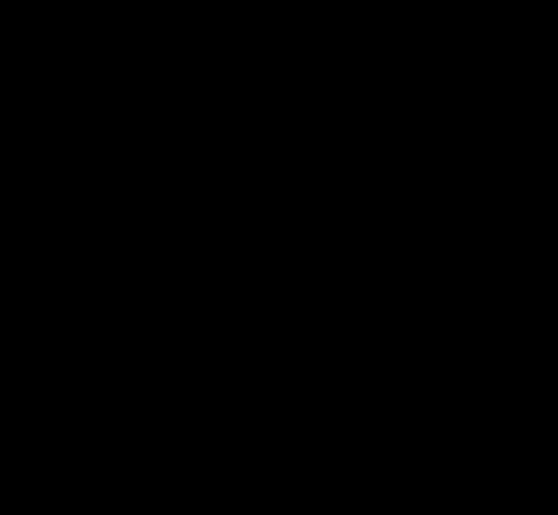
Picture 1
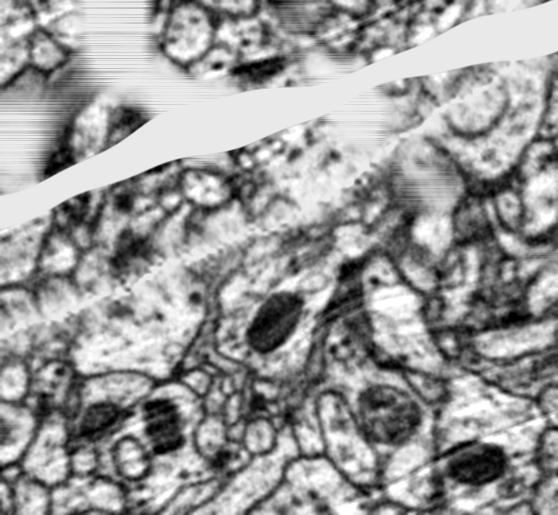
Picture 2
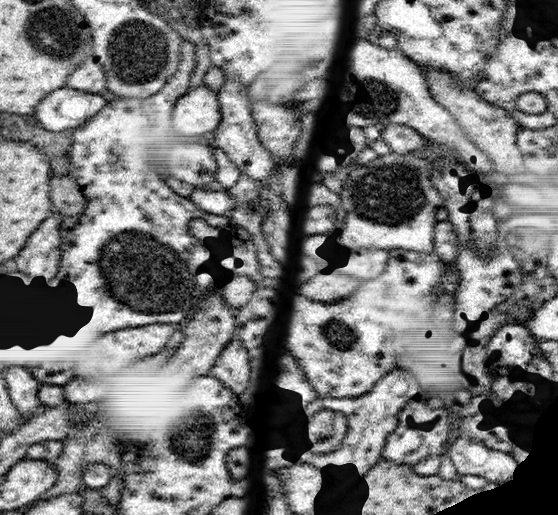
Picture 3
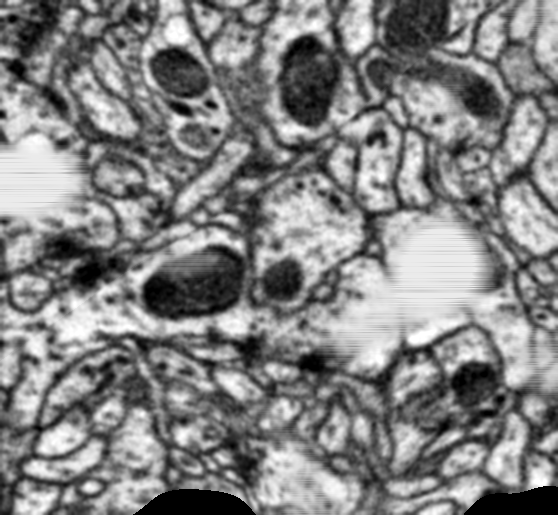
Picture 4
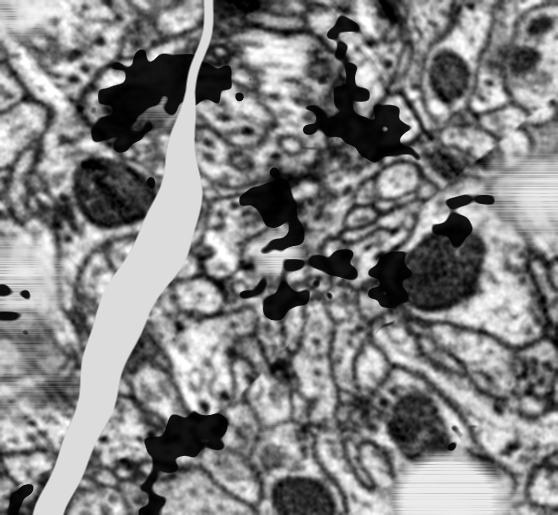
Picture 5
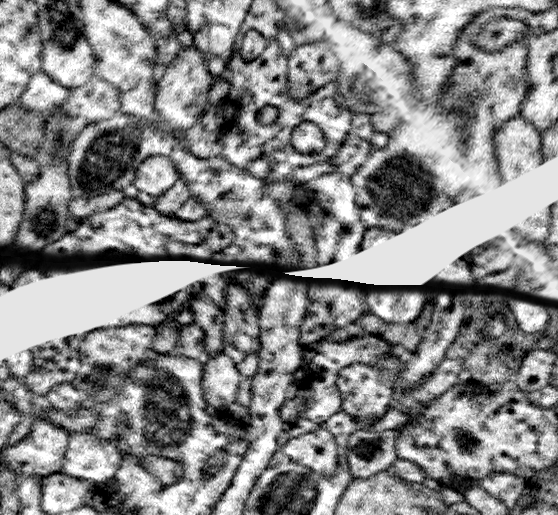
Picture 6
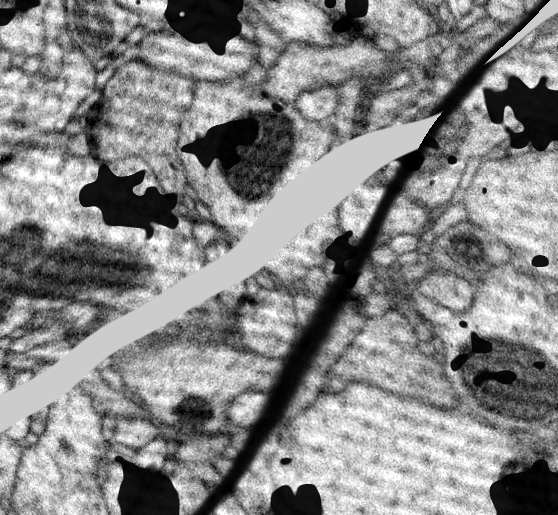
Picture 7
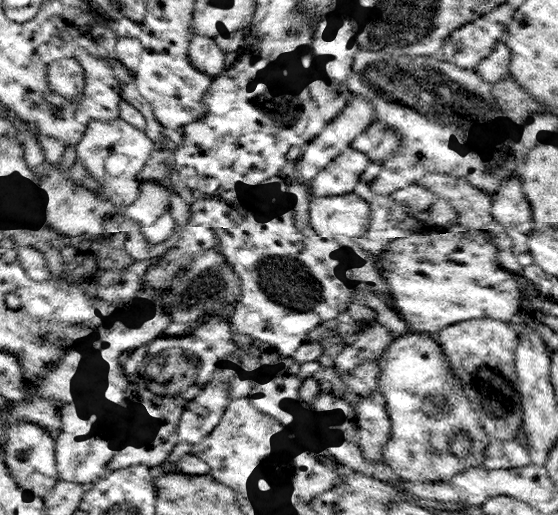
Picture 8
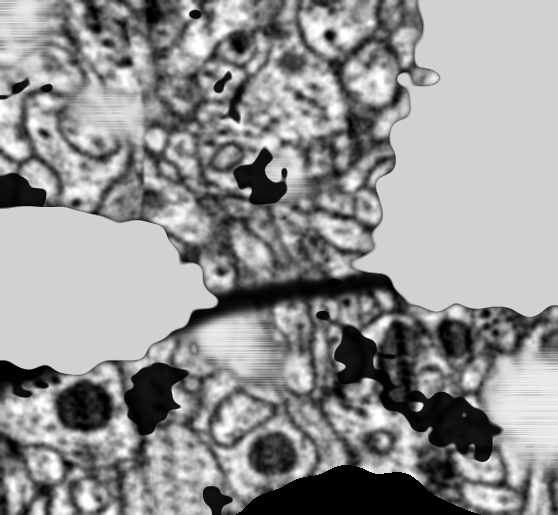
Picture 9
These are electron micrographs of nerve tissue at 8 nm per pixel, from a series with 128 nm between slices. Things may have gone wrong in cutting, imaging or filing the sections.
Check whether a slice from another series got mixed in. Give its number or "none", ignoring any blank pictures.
7

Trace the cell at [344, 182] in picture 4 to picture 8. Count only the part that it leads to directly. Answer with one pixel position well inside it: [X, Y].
[356, 118]

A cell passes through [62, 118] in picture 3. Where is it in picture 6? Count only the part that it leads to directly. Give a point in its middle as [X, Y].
[41, 95]

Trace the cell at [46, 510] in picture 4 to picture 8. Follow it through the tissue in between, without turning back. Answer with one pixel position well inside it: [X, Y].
[63, 501]

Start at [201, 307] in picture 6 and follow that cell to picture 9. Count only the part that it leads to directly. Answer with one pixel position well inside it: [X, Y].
[350, 315]

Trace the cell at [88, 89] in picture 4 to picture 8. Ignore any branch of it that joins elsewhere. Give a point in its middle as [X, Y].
[113, 152]

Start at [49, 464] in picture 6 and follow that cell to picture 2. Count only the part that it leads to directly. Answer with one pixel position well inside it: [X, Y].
[44, 460]

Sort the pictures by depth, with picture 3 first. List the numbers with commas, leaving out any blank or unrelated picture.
3, 5, 6, 9, 2, 8, 4

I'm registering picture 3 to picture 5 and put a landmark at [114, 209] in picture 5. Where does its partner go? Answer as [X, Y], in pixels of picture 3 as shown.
[388, 210]

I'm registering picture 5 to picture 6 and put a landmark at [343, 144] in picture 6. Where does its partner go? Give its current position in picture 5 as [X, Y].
[206, 170]

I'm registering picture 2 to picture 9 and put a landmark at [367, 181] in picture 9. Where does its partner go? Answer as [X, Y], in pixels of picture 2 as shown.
[223, 191]

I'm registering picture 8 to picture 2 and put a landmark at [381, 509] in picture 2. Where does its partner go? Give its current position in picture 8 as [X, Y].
[185, 455]

